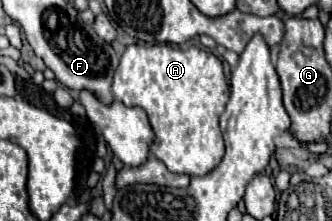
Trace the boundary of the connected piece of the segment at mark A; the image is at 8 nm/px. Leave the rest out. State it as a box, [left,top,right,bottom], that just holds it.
[112,44,230,176]

